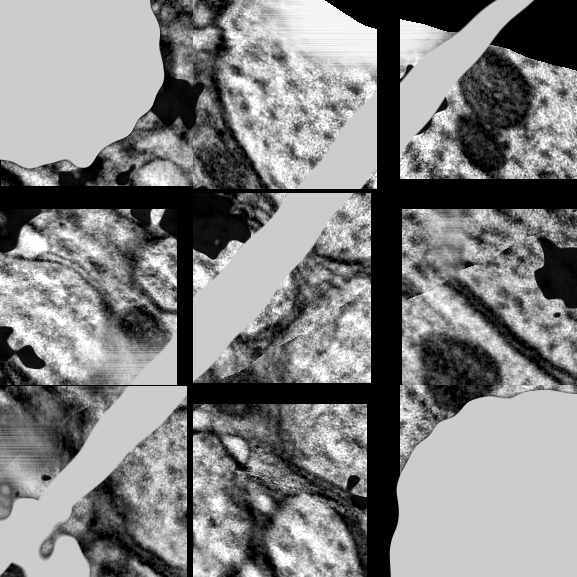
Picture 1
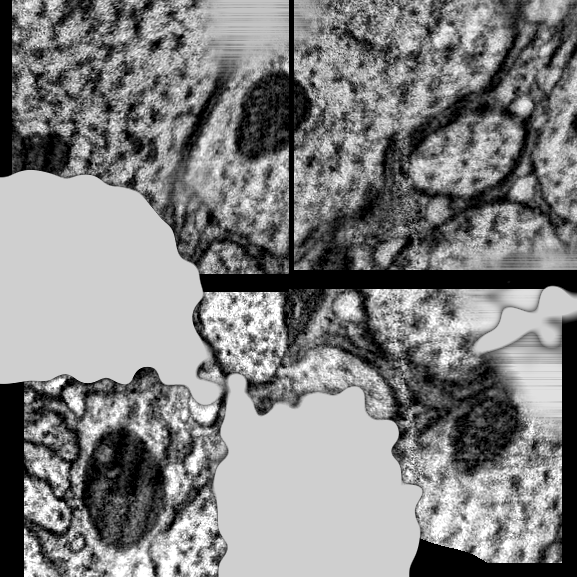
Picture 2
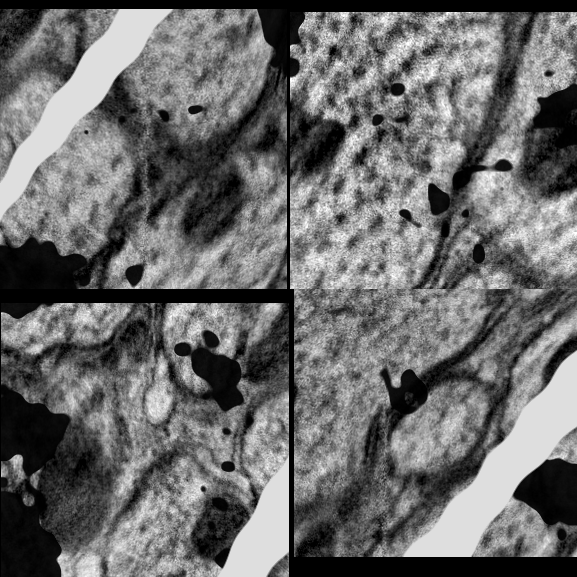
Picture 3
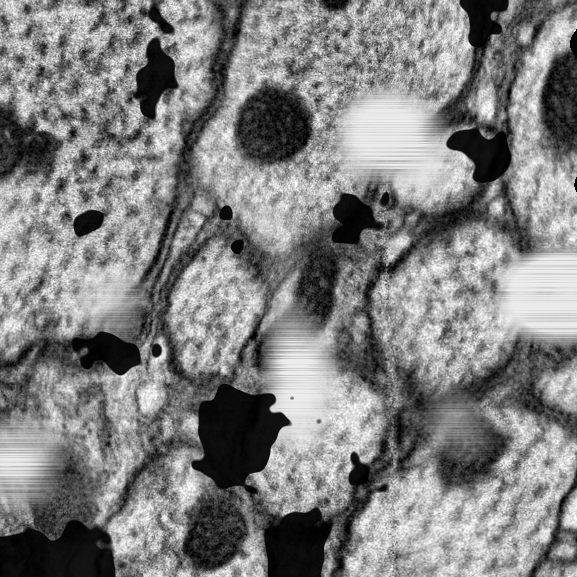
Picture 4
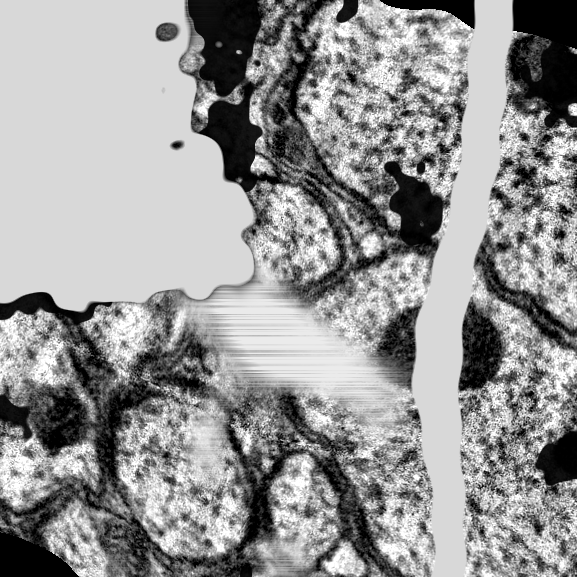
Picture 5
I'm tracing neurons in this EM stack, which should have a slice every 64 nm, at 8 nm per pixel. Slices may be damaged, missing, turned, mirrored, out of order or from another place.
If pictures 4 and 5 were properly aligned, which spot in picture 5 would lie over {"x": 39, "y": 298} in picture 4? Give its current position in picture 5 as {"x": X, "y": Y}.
{"x": 337, "y": 71}

